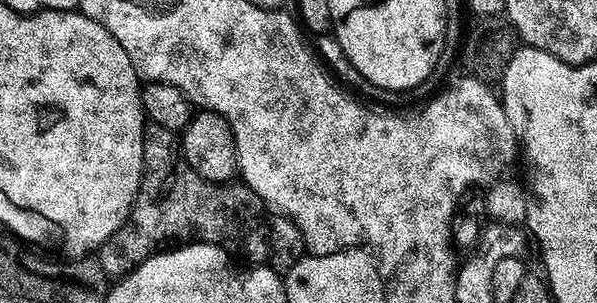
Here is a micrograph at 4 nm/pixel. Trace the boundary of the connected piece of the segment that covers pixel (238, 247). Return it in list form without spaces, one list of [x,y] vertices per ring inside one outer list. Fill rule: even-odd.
[[[145,125],[144,174],[140,178],[140,187],[132,202],[132,209],[128,211],[127,222],[100,245],[99,266],[109,279],[119,280],[142,265],[152,254],[159,254],[173,244],[205,242],[220,246],[237,259],[245,258],[252,266],[269,266],[271,270],[287,272],[302,256],[300,229],[287,216],[271,209],[250,187],[234,185],[207,182],[194,168],[190,168],[190,164],[186,164],[181,143],[173,131],[161,126]]]

